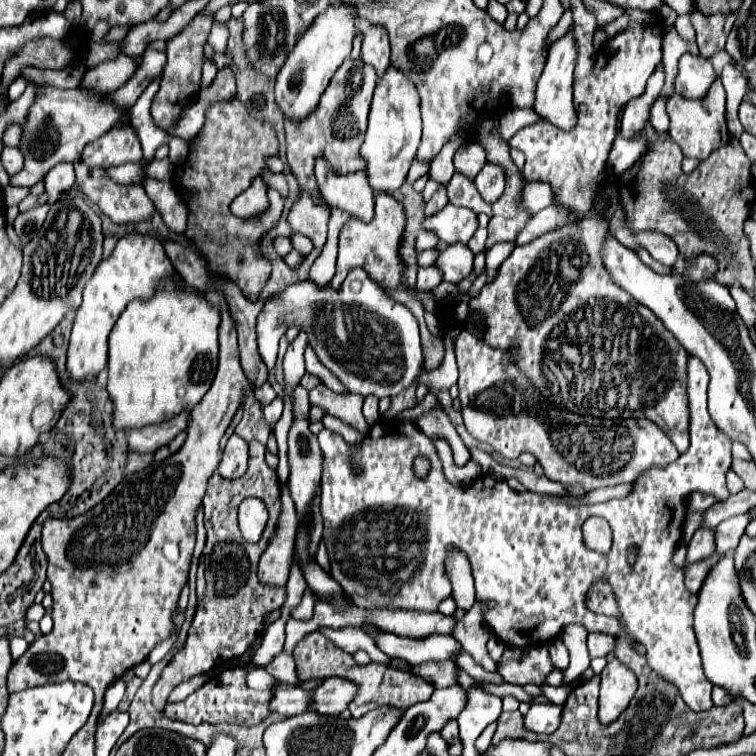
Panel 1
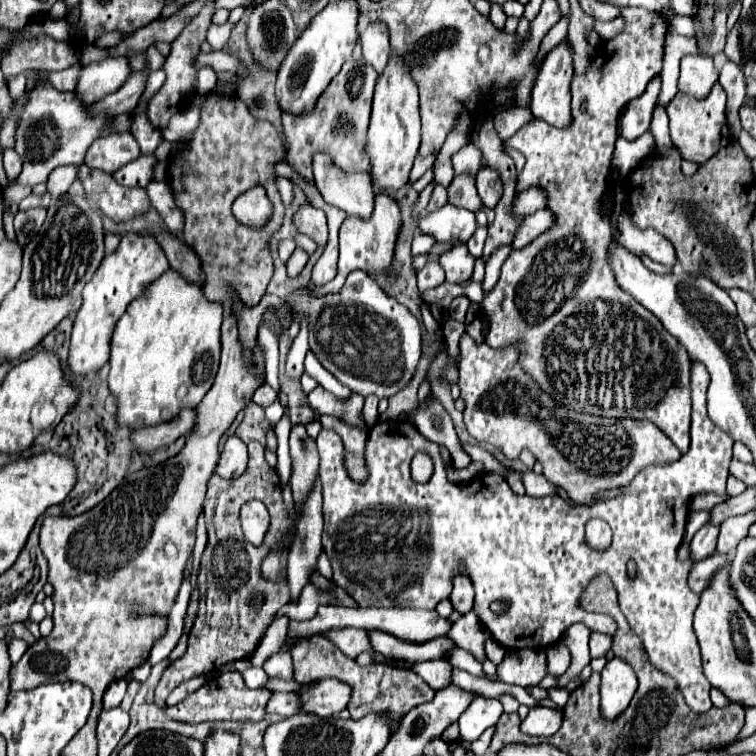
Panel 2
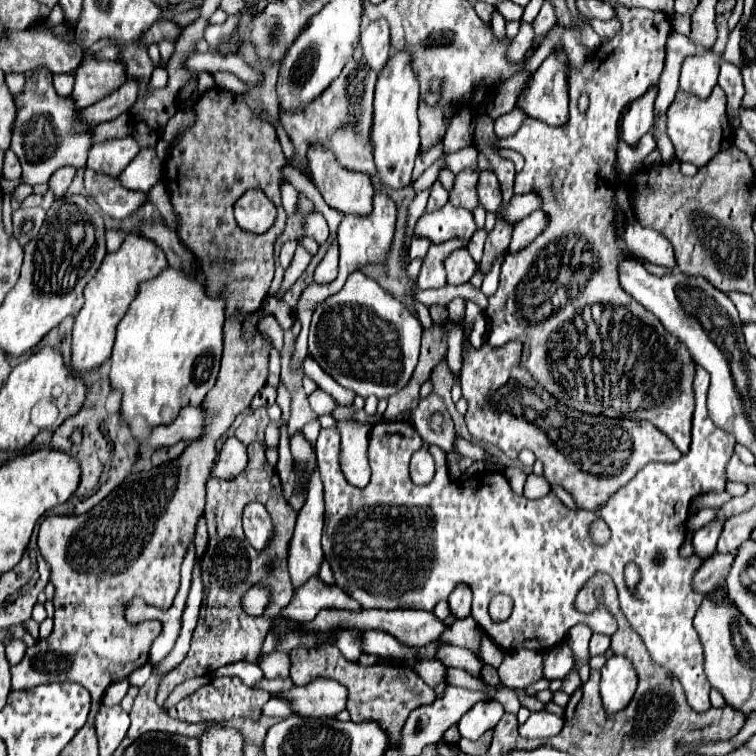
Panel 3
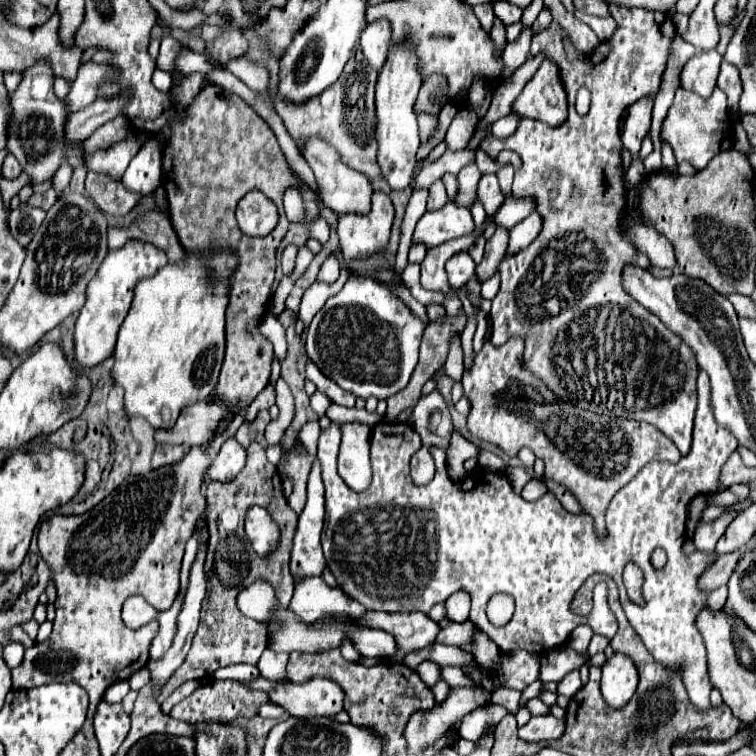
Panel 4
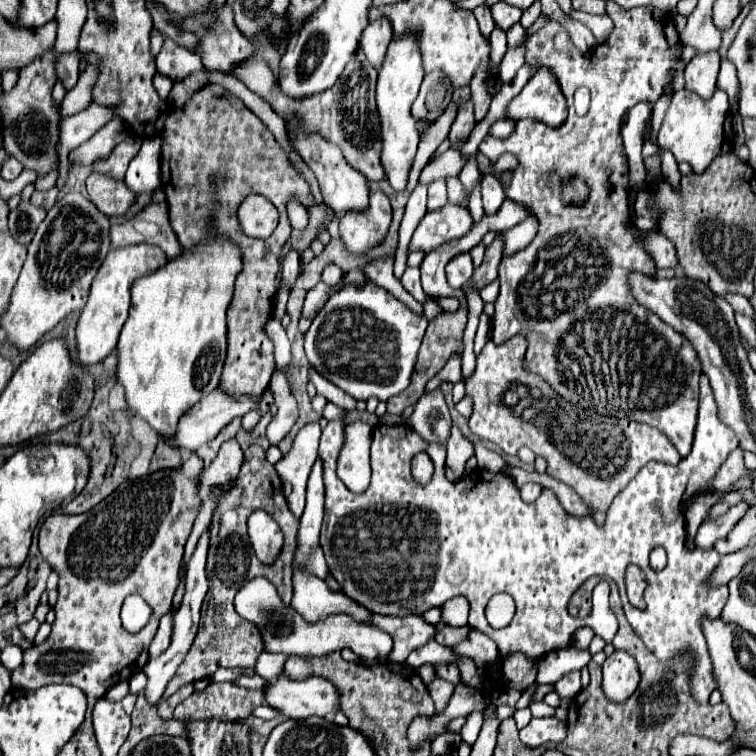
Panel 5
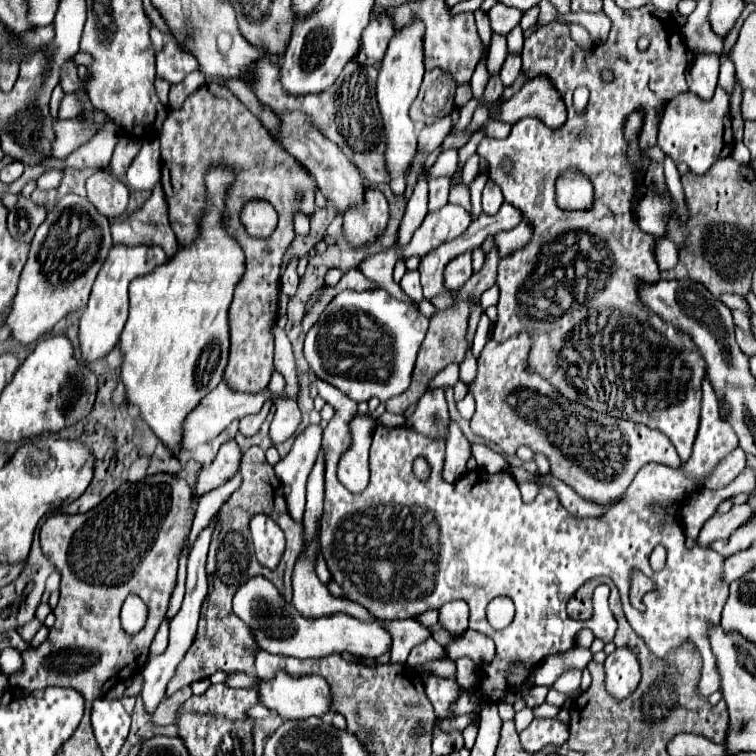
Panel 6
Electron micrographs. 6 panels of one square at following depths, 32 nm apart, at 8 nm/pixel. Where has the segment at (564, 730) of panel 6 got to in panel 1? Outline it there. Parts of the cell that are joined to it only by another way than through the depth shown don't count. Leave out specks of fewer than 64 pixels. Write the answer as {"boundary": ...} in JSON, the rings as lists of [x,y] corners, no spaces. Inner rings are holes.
{"boundary":[[[532,704],[528,714],[524,716],[525,728],[538,733],[554,732],[560,724],[560,716],[562,706],[558,704]]]}

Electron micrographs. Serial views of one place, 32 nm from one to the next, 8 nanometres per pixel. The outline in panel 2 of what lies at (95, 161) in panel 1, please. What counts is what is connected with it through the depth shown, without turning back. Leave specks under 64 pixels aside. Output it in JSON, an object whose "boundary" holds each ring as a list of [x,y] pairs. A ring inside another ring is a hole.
{"boundary":[[[112,132],[92,142],[86,150],[86,164],[90,168],[100,168],[104,172],[114,172],[120,166],[140,158],[140,146],[132,132]]]}

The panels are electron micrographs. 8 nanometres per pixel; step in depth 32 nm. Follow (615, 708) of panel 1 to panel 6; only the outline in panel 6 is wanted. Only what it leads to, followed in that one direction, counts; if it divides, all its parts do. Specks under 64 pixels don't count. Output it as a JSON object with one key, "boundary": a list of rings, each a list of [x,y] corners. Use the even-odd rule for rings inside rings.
{"boundary":[[[616,648],[604,662],[606,692],[616,698],[628,698],[640,682],[640,664],[628,648]]]}

